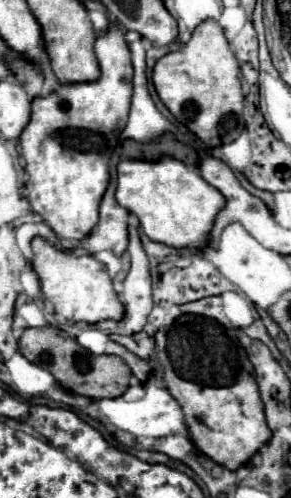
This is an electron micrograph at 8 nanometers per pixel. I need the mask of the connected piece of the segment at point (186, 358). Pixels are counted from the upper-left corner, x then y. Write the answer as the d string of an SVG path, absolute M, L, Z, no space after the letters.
M183 314L181 318L175 320L173 326L161 328L155 336L155 352L157 360L163 366L163 378L167 390L173 394L173 398L179 402L185 414L185 424L189 428L193 444L207 456L211 456L217 464L237 470L241 466L247 466L251 458L261 450L271 440L271 430L265 420L263 412L263 402L259 396L259 388L255 382L255 376L247 372L247 362L249 358L243 358L247 354L243 346L239 344L237 336L229 330L225 330L219 322L211 318L201 318L201 316L191 316Z

